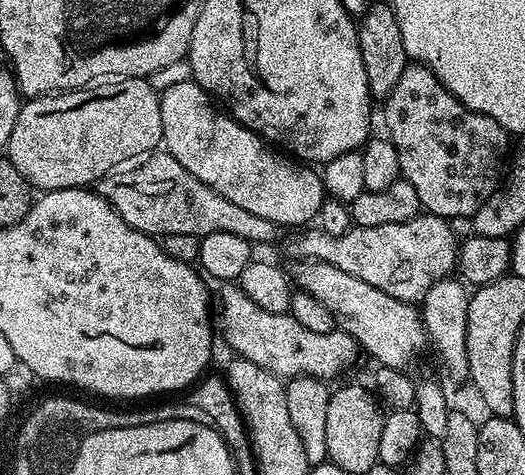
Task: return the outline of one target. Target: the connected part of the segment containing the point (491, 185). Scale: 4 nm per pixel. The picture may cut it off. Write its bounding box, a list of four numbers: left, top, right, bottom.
[383,64,509,219]

